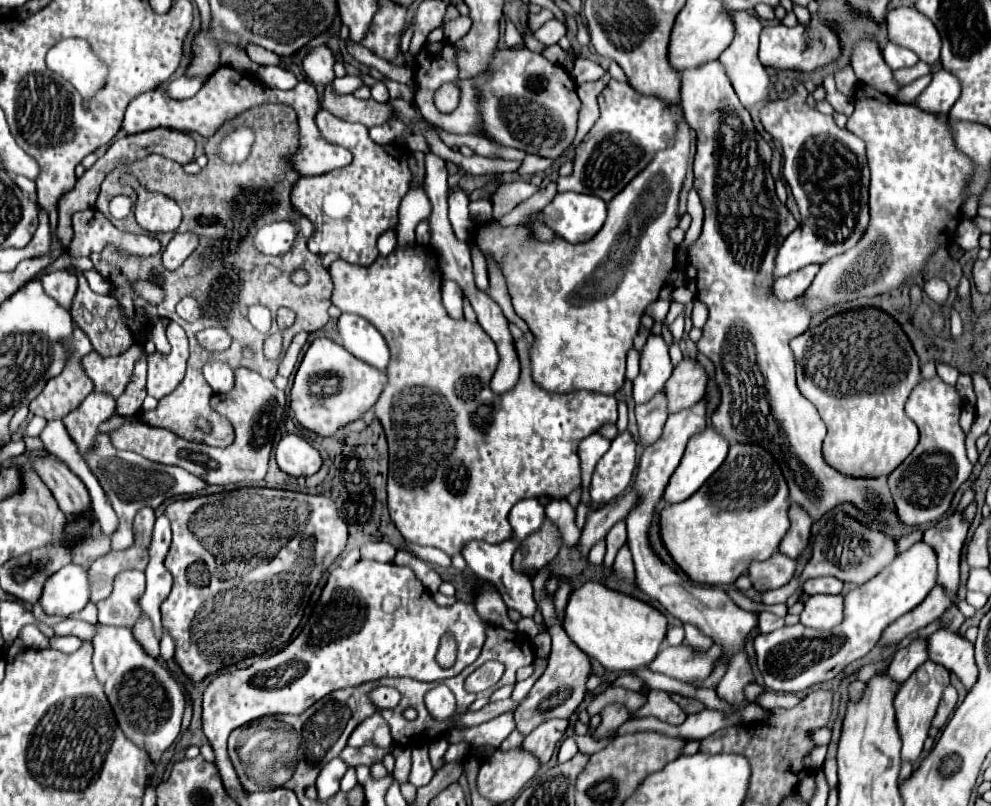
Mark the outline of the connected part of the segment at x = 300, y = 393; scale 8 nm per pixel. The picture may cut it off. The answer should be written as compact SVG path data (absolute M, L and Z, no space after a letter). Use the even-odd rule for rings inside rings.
M315 338L295 374L289 408L303 428L319 436L333 436L339 428L359 420L367 410L371 410L385 384L385 372L355 358L343 346L331 342L329 338ZM327 374L339 378L339 384L331 394L327 392Z

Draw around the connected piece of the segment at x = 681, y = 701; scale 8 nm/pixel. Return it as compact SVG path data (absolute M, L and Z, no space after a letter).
M669 694L669 696L671 696L671 700L675 700L687 714L697 714L697 712L705 710L705 704L697 702L695 698L685 698L685 696L681 696L681 694Z

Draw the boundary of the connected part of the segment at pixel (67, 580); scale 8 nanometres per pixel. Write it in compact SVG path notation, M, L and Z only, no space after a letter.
M75 564L63 566L47 578L39 604L47 616L71 616L85 608L89 602L87 570Z

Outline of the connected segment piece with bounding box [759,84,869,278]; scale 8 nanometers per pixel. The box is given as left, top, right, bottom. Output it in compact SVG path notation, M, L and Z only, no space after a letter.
M797 84L793 96L785 100L767 100L759 110L763 128L781 142L783 178L801 212L801 224L779 248L775 266L777 278L813 262L823 264L831 256L851 248L863 236L869 222L869 166L865 142L847 128L839 128L833 116L811 108L805 98L805 86Z

